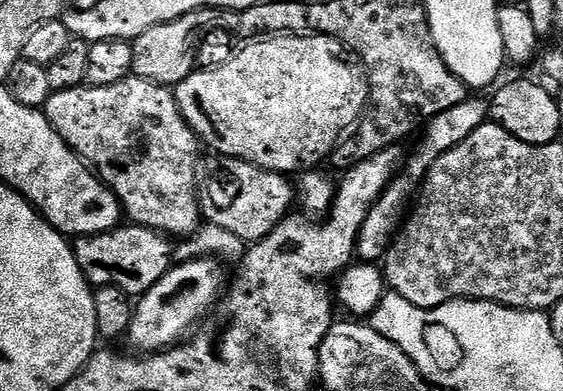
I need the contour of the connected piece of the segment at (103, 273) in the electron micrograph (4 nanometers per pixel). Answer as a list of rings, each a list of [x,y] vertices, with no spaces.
[[[121,224],[116,229],[101,234],[77,237],[74,249],[78,268],[82,268],[84,279],[93,287],[113,286],[122,288],[122,292],[127,294],[143,296],[172,269],[172,245],[173,239],[159,230],[135,224]]]

